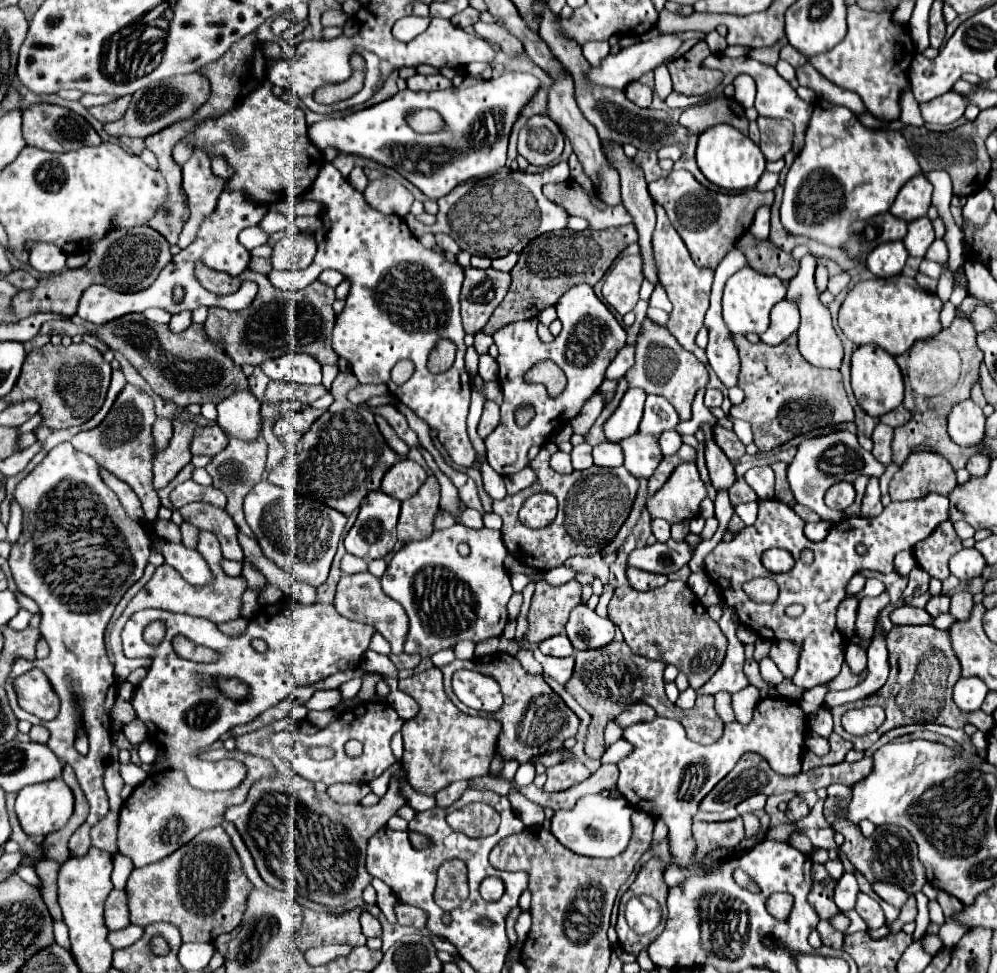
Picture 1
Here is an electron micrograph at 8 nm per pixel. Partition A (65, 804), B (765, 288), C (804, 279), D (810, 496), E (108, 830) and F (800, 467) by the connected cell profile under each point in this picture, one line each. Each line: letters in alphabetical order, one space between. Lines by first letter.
A
B
C
D F
E

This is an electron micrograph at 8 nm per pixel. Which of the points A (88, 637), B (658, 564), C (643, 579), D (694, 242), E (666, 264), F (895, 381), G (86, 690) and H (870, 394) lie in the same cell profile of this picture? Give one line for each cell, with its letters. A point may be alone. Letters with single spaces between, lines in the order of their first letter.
A G
B
C
D
E
F H

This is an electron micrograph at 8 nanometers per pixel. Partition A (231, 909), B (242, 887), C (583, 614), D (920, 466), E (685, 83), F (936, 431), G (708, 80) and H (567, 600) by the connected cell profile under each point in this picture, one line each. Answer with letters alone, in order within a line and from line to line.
A B
C
D
E G
F
H

